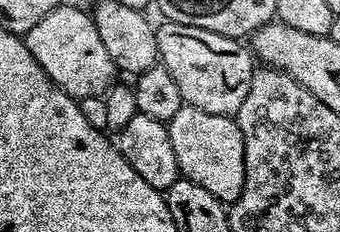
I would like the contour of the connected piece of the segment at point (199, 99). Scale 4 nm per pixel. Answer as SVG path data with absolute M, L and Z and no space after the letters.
M168 20L162 23L156 27L159 62L171 72L171 76L175 76L182 99L203 112L236 115L243 100L247 100L247 88L251 88L255 69L252 49L244 41L228 38L219 32L207 32L207 28Z

